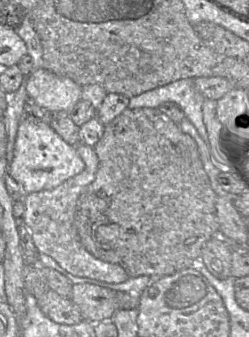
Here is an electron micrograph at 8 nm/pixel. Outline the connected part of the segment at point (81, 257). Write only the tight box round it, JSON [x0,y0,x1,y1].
[23,143,129,283]

